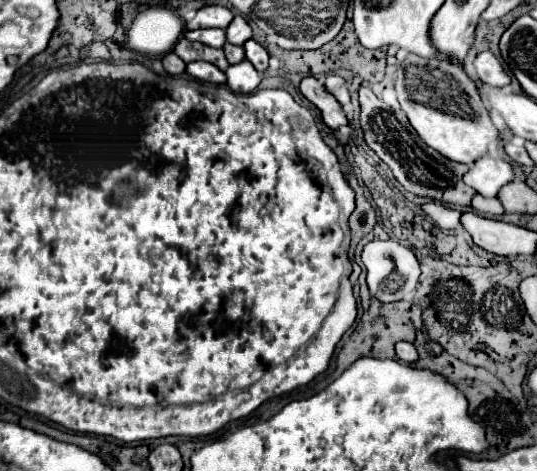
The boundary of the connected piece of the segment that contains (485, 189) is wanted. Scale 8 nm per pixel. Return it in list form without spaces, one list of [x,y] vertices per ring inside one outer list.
[[[481,156],[471,164],[463,182],[483,196],[497,196],[499,188],[513,180],[513,168],[505,160],[495,160],[491,156]]]

